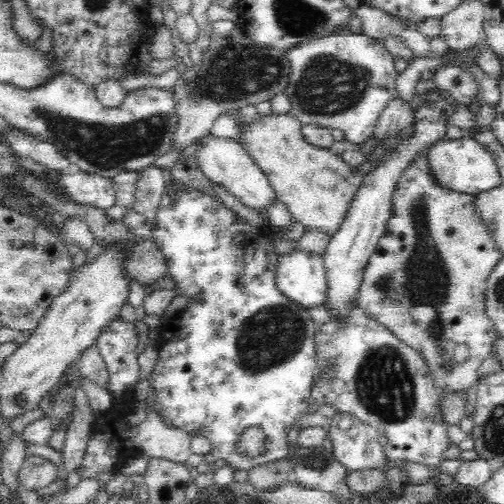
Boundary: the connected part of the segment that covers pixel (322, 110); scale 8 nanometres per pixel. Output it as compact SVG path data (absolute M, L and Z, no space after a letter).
M346 27L333 37L304 41L286 53L290 61L290 74L285 93L291 107L289 115L304 124L314 124L328 131L340 129L344 132L345 142L356 147L370 139L376 130L380 113L390 100L396 98L396 79L399 73L395 70L395 58L390 55L382 40L365 36L363 33L351 33Z

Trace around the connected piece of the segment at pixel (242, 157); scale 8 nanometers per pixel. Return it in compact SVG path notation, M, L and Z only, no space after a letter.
M209 134L199 141L195 154L197 154L198 162L200 162L201 169L205 171L205 175L212 182L224 186L246 208L262 214L262 212L268 212L272 204L278 201L276 191L270 184L265 171L254 162L254 159L249 155L249 151L238 141L218 138Z

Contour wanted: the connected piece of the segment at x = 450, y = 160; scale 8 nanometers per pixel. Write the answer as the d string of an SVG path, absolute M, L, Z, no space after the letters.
M464 136L460 140L443 139L429 148L429 167L444 187L464 194L480 194L502 184L496 158L482 143Z

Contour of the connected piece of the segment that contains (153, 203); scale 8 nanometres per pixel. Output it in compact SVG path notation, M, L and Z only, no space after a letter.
M155 164L147 166L138 172L132 209L146 216L148 222L152 222L160 206L164 190L166 190L166 180L162 168Z

